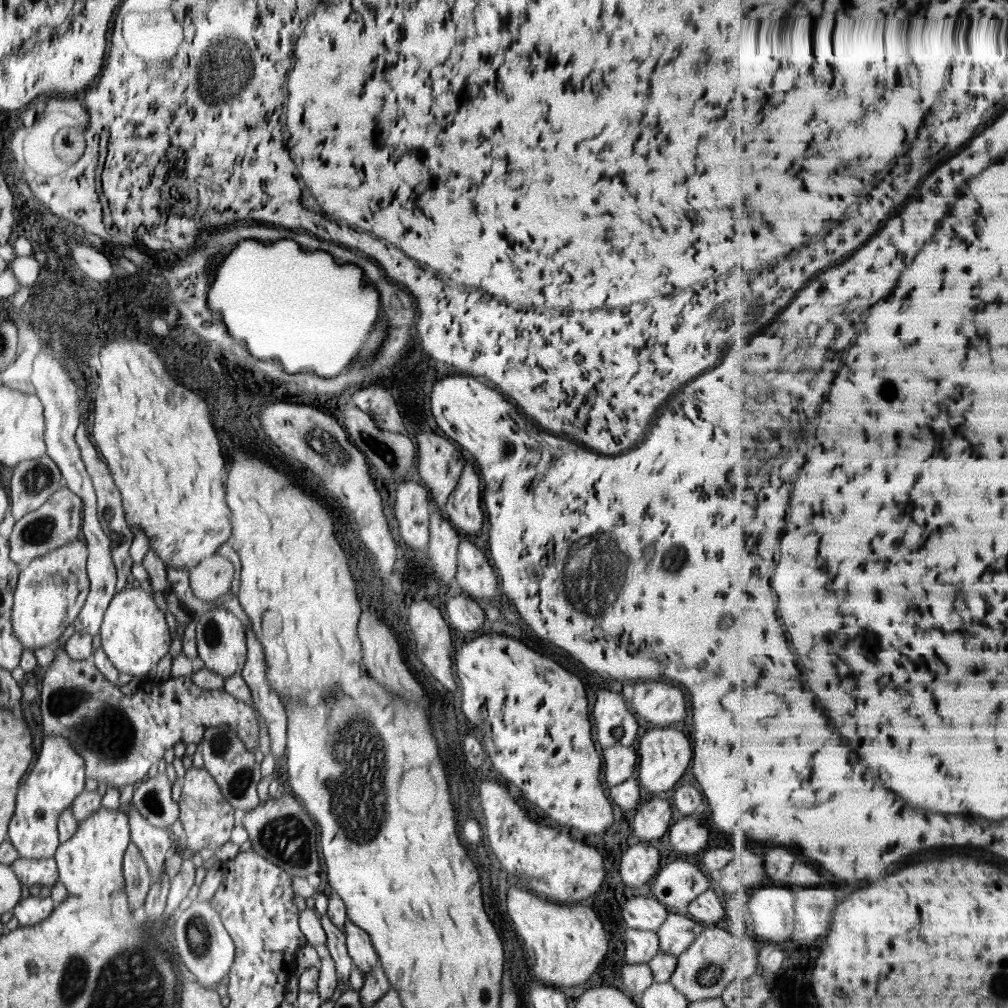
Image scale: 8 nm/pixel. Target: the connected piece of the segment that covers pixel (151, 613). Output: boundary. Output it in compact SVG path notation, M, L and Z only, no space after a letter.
M146 586L118 591L110 601L103 616L97 644L108 655L112 664L121 672L132 676L147 675L170 650L172 638L160 599L151 595Z

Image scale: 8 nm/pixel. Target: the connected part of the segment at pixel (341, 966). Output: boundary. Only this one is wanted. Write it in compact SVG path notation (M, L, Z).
M324 916L320 920L327 936L327 948L336 963L338 981L342 980L348 986L348 978L352 972L354 961L347 951L346 935L332 922L329 916Z

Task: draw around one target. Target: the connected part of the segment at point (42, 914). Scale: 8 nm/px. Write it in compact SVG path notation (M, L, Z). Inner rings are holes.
M33 892L18 901L13 908L13 915L18 919L20 927L32 926L48 918L54 909L54 902L47 892Z

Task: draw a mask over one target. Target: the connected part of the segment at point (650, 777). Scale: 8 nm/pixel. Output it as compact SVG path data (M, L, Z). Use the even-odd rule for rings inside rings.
M656 728L656 730L648 730L644 734L644 740L640 738L637 755L639 756L637 781L640 786L648 788L648 792L673 791L692 762L692 746L690 740L684 736L684 732L670 728Z

